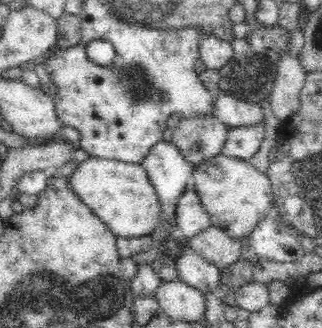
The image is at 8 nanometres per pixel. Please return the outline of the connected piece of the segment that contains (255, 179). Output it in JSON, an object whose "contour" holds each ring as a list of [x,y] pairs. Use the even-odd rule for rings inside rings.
{"contour":[[[218,153],[218,155],[198,163],[193,169],[192,176],[196,193],[202,202],[203,208],[208,212],[212,226],[222,229],[233,239],[246,242],[258,222],[268,216],[268,208],[273,201],[273,187],[268,176],[254,168],[250,162],[235,157],[226,157]]]}

